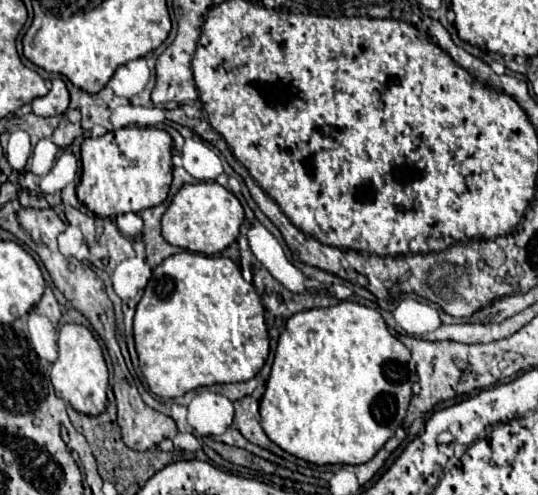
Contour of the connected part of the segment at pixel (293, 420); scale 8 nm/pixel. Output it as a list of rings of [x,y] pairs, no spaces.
[[[344,300],[336,306],[312,308],[312,310],[298,312],[286,322],[286,330],[278,338],[278,348],[276,348],[276,358],[274,358],[274,364],[272,364],[272,372],[270,372],[270,378],[266,382],[266,392],[260,400],[262,428],[274,444],[278,444],[282,450],[286,450],[286,452],[290,452],[290,454],[294,454],[294,456],[298,456],[306,462],[312,462],[312,464],[364,464],[364,462],[372,460],[374,454],[394,436],[396,428],[402,424],[402,420],[406,416],[408,402],[412,398],[408,362],[410,362],[408,348],[388,330],[388,326],[386,326],[386,322],[384,322],[384,318],[380,316],[378,310],[372,310],[368,306]]]

